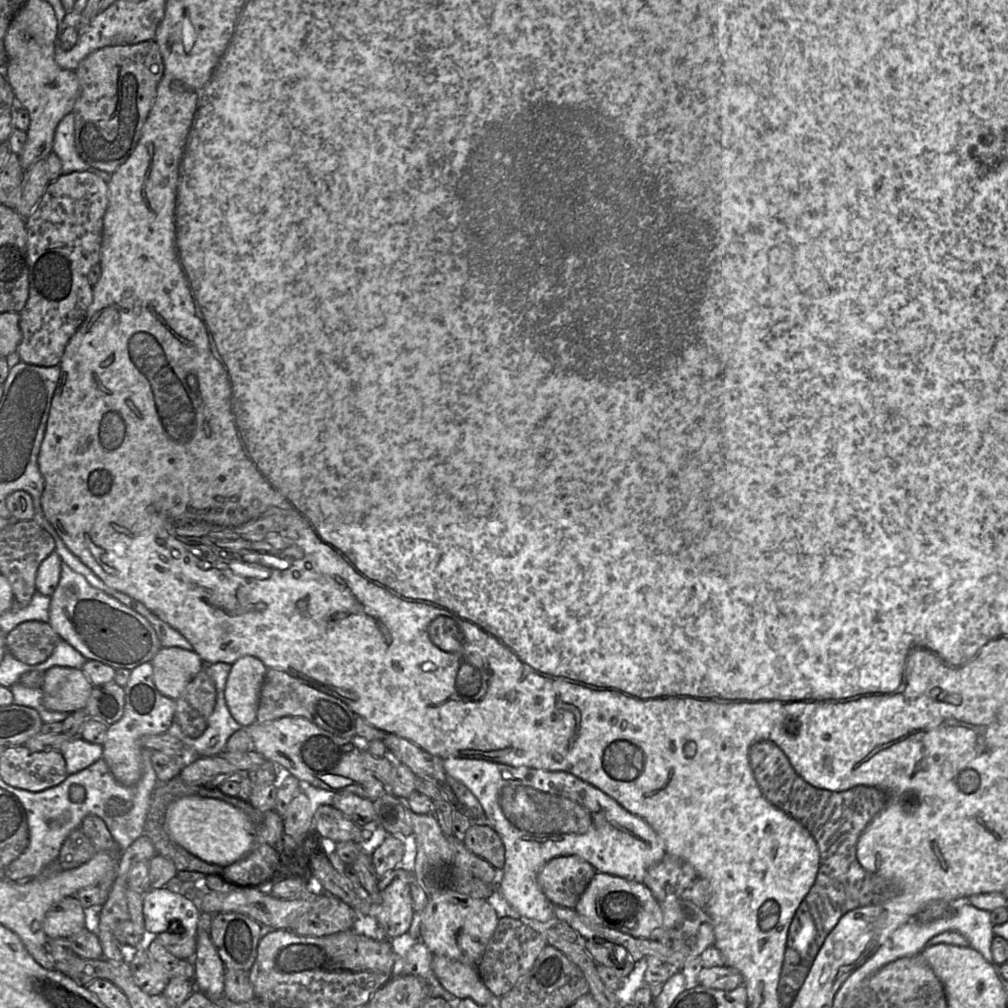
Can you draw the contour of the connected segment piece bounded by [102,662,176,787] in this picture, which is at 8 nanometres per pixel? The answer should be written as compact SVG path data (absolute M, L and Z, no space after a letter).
M151 662L143 663L130 672L124 687L124 711L122 717L111 724L102 745L102 758L110 768L114 778L123 786L133 786L141 777L140 739L144 735L157 735L167 732L174 721L175 700L161 694L153 682Z

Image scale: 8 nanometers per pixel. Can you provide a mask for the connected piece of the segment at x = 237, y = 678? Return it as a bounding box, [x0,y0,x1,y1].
[224,656,266,728]

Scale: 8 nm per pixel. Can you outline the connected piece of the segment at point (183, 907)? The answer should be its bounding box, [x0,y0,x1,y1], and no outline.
[142,887,202,937]

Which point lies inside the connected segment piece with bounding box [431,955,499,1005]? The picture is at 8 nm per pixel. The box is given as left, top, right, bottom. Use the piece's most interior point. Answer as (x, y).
(461, 980)

